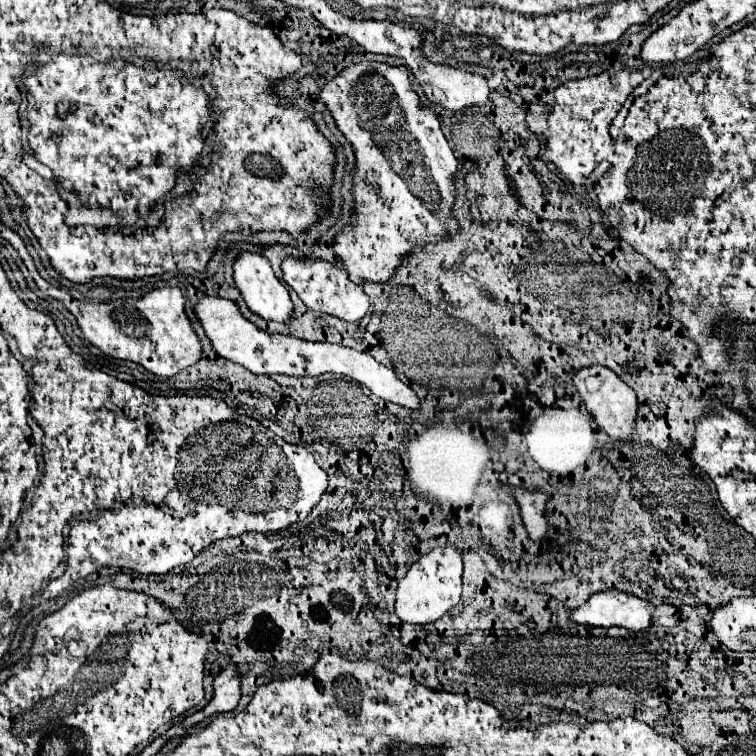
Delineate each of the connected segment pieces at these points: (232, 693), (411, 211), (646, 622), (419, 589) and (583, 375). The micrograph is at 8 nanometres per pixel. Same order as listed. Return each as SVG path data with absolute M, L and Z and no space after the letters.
M226 667L214 679L214 695L212 695L210 703L202 711L194 713L188 721L184 721L178 727L178 733L186 733L188 727L200 723L206 717L212 717L212 715L218 715L218 713L228 713L228 711L236 709L238 699L240 699L240 677L236 673L236 667Z
M378 61L352 63L332 81L328 81L324 89L320 89L318 97L332 113L338 131L348 139L356 155L352 169L352 221L336 233L330 247L338 257L342 257L344 269L350 273L354 283L386 281L398 269L402 255L412 249L414 241L422 245L434 243L458 229L458 221L450 213L456 195L452 177L458 161L440 129L434 111L418 105L418 95L410 89L404 65L388 65Z
M606 589L588 597L588 601L568 615L576 623L596 627L624 627L630 631L642 631L650 627L650 613L654 605L642 601L630 593Z
M438 547L410 567L398 583L394 613L404 623L432 623L458 605L462 587L462 559L454 547Z
M588 365L582 367L574 375L574 385L586 405L586 409L592 413L594 421L600 429L604 429L614 441L630 441L634 435L634 417L636 417L636 393L632 387L628 387L614 371L600 365Z

